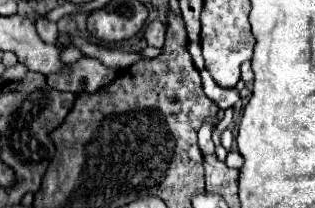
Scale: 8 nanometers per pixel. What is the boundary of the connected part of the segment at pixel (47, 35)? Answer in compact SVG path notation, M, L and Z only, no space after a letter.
M37 17L35 27L37 27L39 37L41 37L45 43L51 43L51 45L57 43L57 25L55 25L55 23L49 23L49 21L45 21L43 17Z

